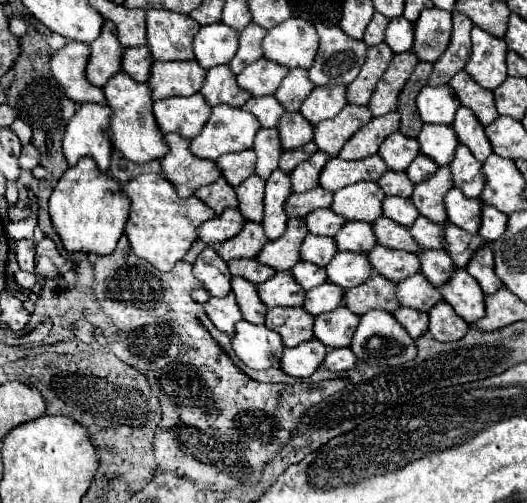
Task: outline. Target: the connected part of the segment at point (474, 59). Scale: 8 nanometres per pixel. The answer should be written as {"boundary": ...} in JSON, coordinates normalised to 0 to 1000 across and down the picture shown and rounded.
{"boundary":[[[907,54],[896,58],[896,101],[884,121],[880,141],[915,173],[941,177],[956,165],[960,149],[960,85],[956,78],[941,78]]]}

